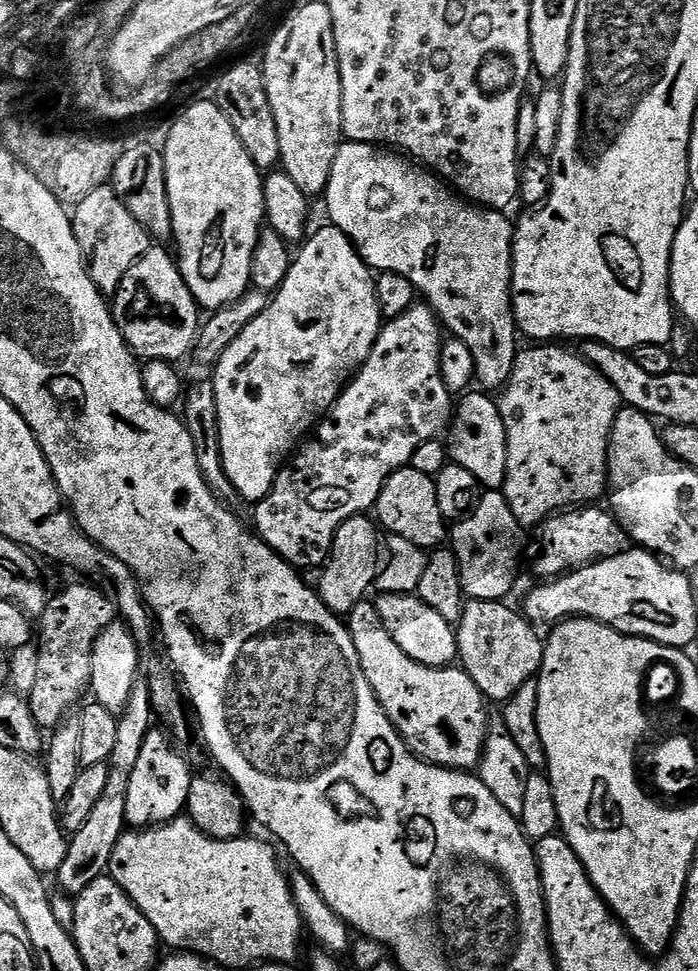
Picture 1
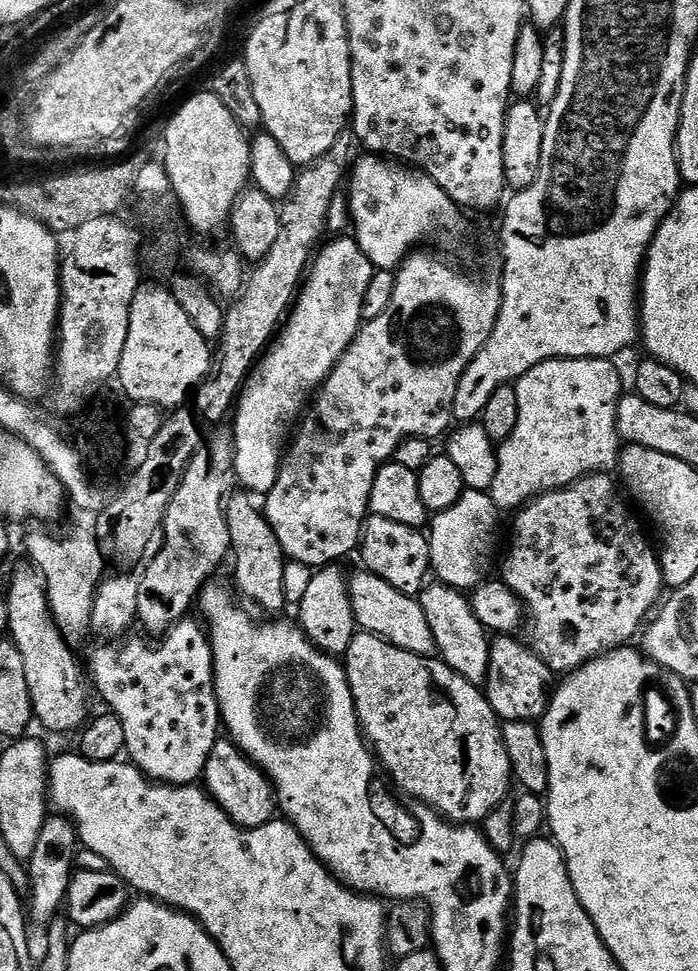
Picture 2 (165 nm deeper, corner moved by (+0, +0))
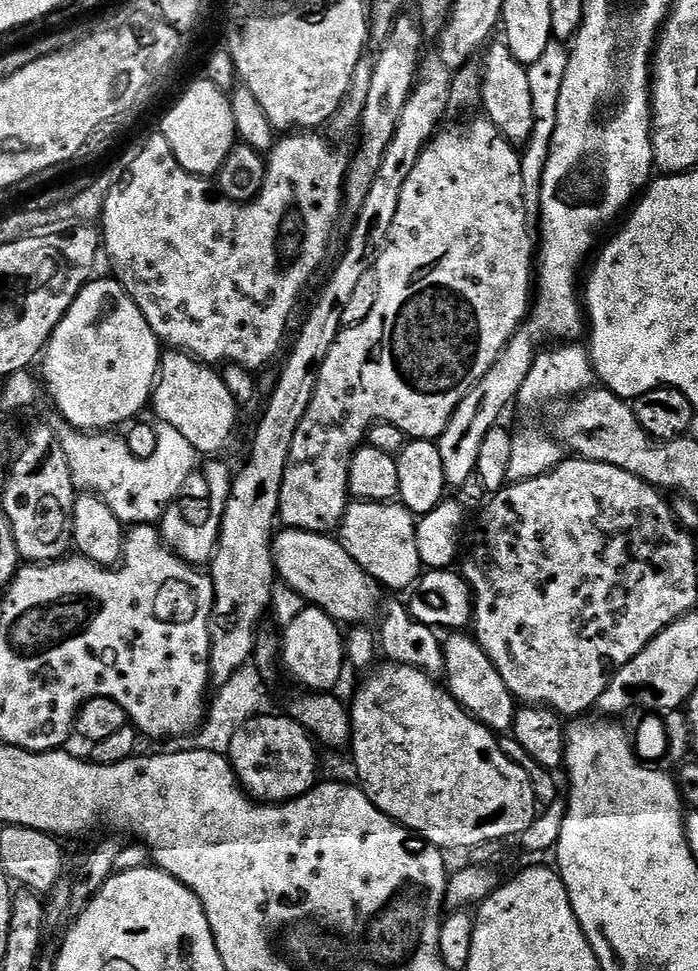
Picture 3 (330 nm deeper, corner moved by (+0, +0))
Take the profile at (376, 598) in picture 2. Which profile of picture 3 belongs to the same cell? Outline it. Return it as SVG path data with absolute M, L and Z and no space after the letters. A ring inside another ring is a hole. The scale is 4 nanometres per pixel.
M284 528L275 533L272 557L276 563L277 577L283 583L297 592L309 605L322 609L341 625L364 626L369 623L367 620L372 615L377 615L377 589L374 581L364 573L362 566L358 566L358 562L354 562L354 558L350 558L339 539L323 532Z

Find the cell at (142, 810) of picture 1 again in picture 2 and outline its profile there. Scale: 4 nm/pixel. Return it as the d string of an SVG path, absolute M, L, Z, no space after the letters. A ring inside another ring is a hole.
M192 618L180 620L155 642L128 639L100 642L88 656L87 675L99 699L101 696L122 722L127 759L150 780L162 784L196 784L203 777L210 750L214 750L222 732L220 703L212 669L212 641L207 631L201 625L199 628Z

